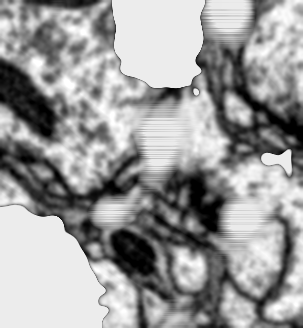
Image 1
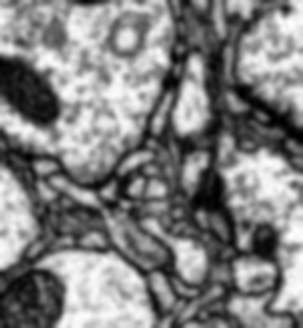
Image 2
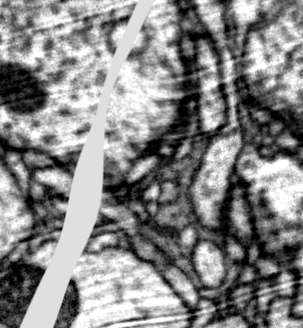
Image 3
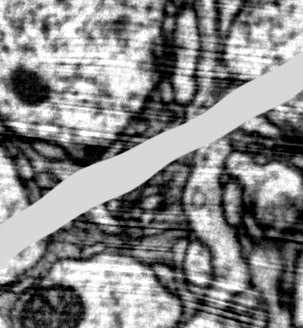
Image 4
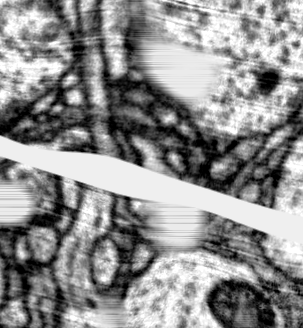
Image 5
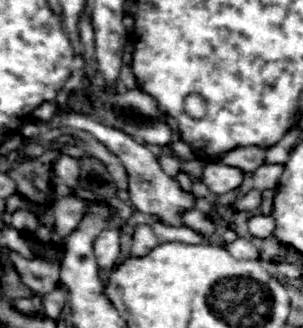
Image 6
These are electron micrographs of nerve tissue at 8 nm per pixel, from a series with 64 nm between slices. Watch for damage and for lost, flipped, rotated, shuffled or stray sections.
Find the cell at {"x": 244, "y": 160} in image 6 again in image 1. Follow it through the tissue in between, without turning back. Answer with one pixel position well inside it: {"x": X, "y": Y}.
{"x": 45, "y": 173}

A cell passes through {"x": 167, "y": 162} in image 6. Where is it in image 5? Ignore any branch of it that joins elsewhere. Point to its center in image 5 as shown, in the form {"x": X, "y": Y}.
{"x": 175, "y": 157}

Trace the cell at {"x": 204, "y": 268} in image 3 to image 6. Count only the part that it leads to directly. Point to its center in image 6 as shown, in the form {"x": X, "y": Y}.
{"x": 106, "y": 245}

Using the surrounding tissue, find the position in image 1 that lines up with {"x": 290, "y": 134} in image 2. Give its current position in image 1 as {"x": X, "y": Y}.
{"x": 295, "y": 143}

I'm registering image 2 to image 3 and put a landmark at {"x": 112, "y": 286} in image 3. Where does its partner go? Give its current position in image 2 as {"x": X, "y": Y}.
{"x": 104, "y": 283}

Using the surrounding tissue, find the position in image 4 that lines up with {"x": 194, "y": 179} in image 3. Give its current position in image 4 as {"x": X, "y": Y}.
{"x": 186, "y": 186}

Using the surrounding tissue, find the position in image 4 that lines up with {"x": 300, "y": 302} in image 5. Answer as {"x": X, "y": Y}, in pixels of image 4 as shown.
{"x": 0, "y": 300}

